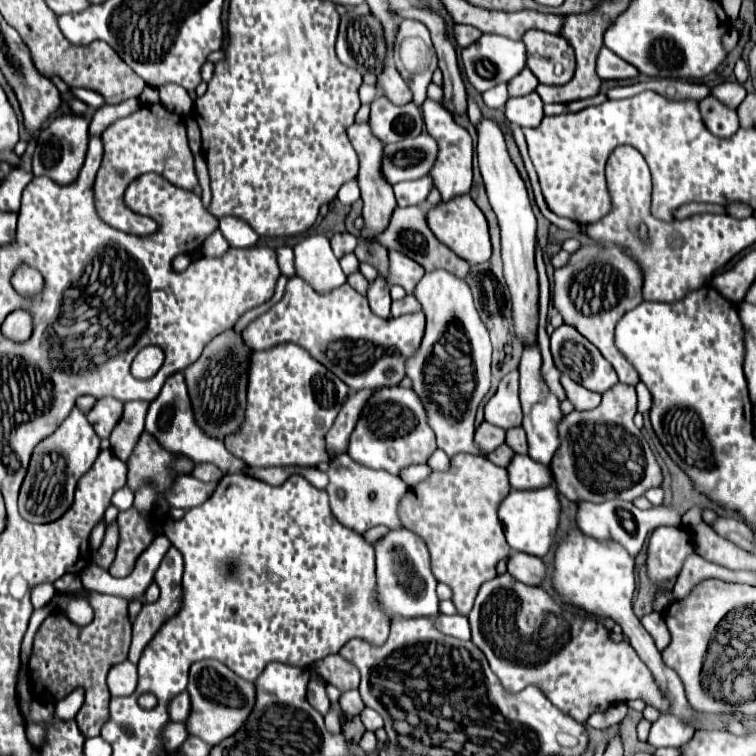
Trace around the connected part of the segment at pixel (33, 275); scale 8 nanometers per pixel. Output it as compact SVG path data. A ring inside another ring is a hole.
M22 266L22 268L18 268L18 270L14 272L14 276L12 276L12 286L14 286L14 290L16 290L22 298L32 300L32 298L36 298L38 294L42 294L42 290L44 290L44 278L40 276L40 272L36 272L36 270L28 268L28 266Z

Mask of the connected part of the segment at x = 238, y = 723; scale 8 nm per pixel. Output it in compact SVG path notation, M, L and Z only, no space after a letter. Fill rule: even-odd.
M200 660L192 664L188 694L190 698L186 694L180 694L170 702L170 716L176 722L186 722L190 734L200 736L212 746L220 744L220 740L226 740L228 736L234 736L236 730L244 726L244 720L248 720L248 716L252 714L256 702L256 686L236 676L230 668L226 668L218 660ZM190 700L192 700L192 712L190 712Z

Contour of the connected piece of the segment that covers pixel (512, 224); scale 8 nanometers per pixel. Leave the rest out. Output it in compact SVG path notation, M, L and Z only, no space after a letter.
M482 116L482 120L476 124L478 144L476 144L476 156L478 166L486 184L486 194L490 200L492 210L498 216L500 234L502 234L502 260L504 260L504 278L512 292L512 316L514 316L514 328L516 336L526 344L536 340L536 328L538 328L538 274L534 264L534 252L536 252L536 216L532 212L532 204L528 198L528 190L524 180L520 178L508 148L504 134L500 126L492 120Z

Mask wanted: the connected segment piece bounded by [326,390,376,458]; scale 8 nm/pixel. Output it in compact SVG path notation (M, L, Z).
M360 390L344 402L334 426L326 434L326 452L330 458L346 454L348 436L352 434L352 428L356 426L356 420L360 418L360 412L366 406L368 396L372 396L372 392L376 392L376 390Z

